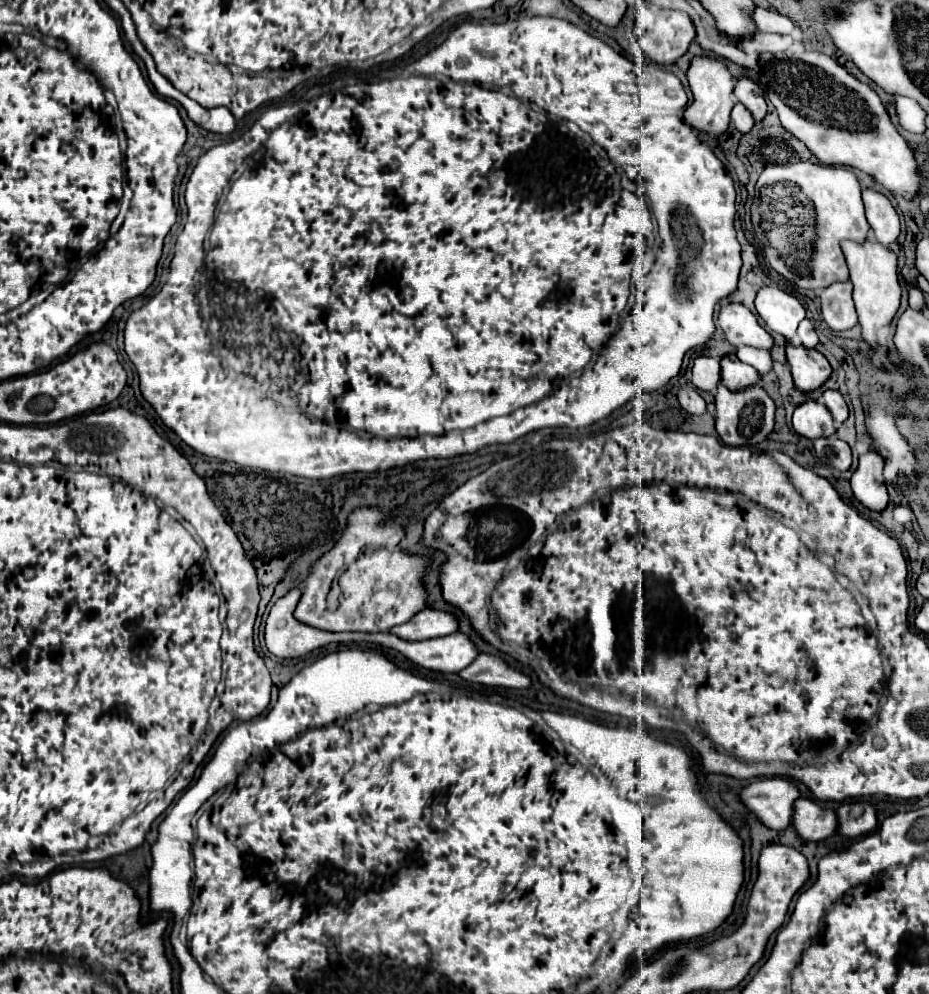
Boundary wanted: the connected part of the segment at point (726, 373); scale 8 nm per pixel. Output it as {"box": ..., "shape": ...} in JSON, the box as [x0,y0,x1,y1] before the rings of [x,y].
{"box":[721,355,759,391],"shape":[[[725,355],[721,359],[721,383],[731,391],[739,391],[741,387],[749,387],[749,383],[757,383],[759,375],[753,367],[741,363],[737,355]]]}

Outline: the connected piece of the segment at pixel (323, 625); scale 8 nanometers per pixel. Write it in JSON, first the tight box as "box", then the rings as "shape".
{"box":[295,507,431,631],"shape":[[[359,507],[347,515],[347,523],[343,527],[343,535],[335,541],[335,545],[323,553],[309,569],[307,579],[303,581],[303,595],[295,609],[295,619],[317,627],[323,631],[391,631],[395,625],[407,623],[413,615],[427,607],[427,587],[425,575],[431,565],[431,559],[425,555],[407,553],[401,543],[405,539],[405,529],[389,521],[389,515],[379,507]]]}

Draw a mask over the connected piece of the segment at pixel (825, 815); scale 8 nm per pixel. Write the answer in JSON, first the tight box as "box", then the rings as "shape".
{"box":[793,797,837,841],"shape":[[[801,797],[795,803],[793,827],[805,841],[821,841],[837,831],[837,813],[833,807],[825,807],[813,799]]]}

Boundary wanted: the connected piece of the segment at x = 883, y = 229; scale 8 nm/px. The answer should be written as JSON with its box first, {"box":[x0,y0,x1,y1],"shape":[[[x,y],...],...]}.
{"box":[863,189,901,245],"shape":[[[865,189],[863,191],[863,203],[865,203],[867,221],[869,221],[875,237],[877,237],[877,241],[883,245],[891,245],[901,233],[899,215],[893,209],[891,201],[873,189]]]}

